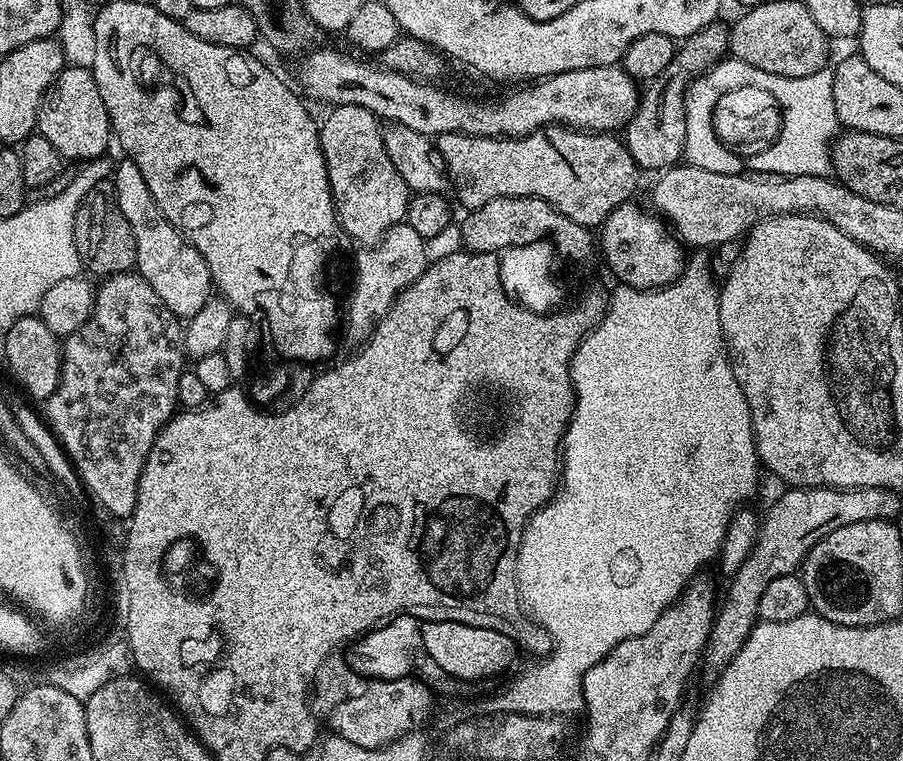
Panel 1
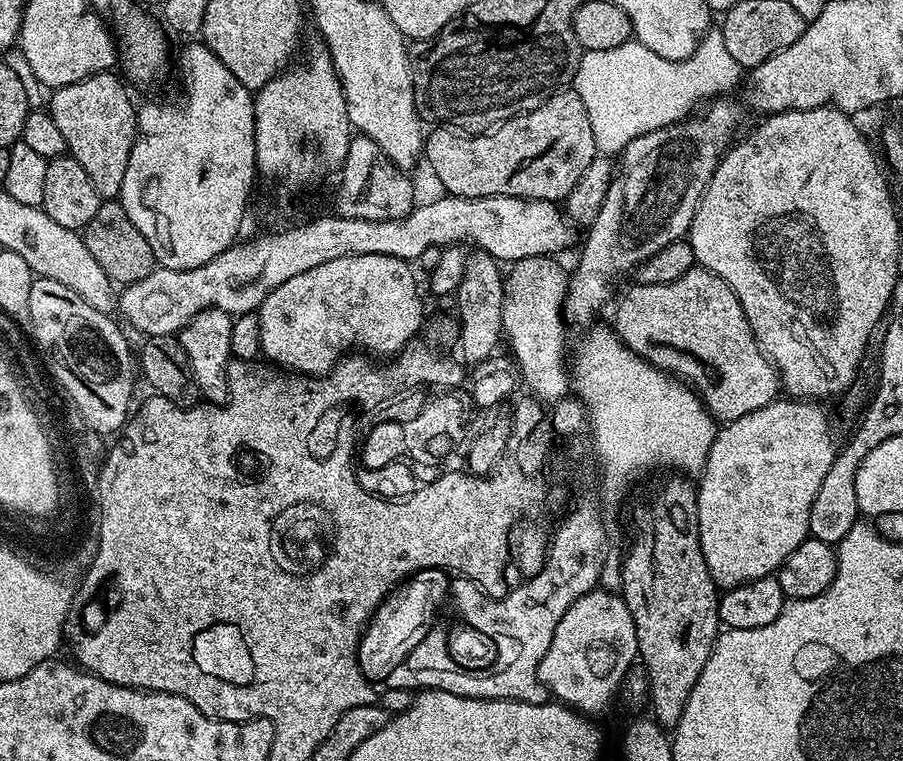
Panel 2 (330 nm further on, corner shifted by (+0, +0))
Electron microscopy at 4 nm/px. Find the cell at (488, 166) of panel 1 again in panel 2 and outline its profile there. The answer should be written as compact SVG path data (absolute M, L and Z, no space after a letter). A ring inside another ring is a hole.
M574 90L553 92L542 106L497 124L483 134L461 134L436 126L424 137L423 159L449 196L525 196L528 200L567 200L582 170L598 155L586 102Z

